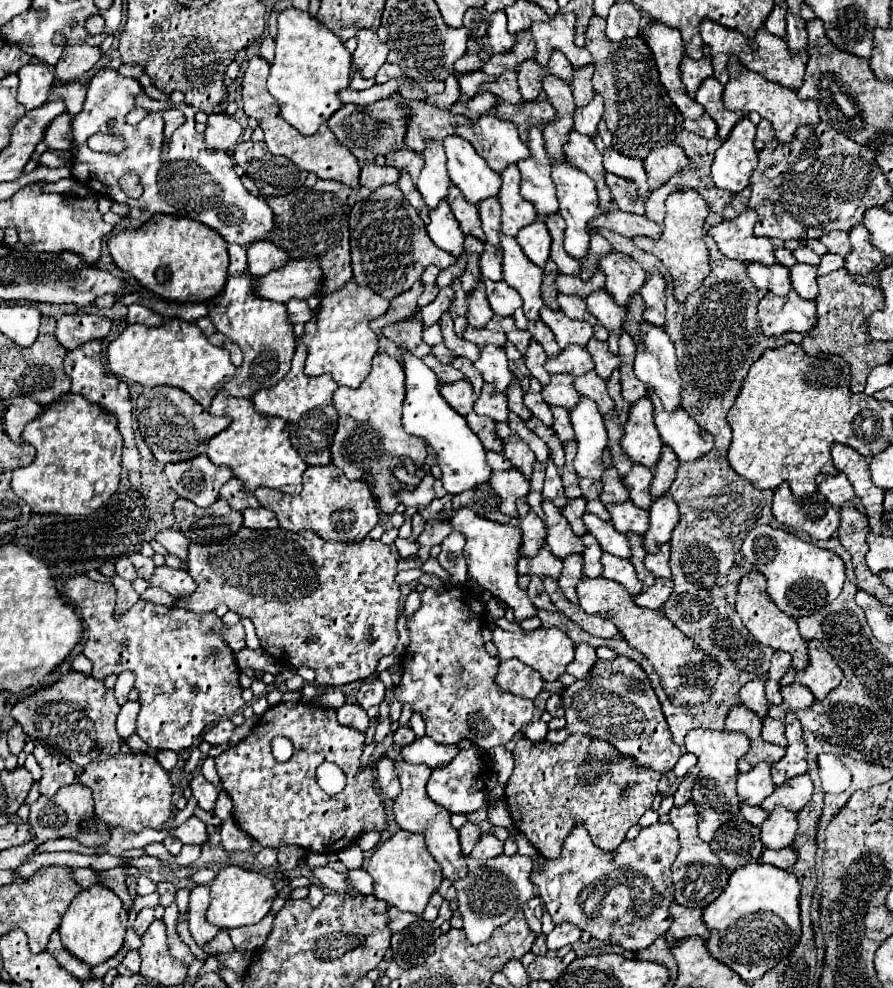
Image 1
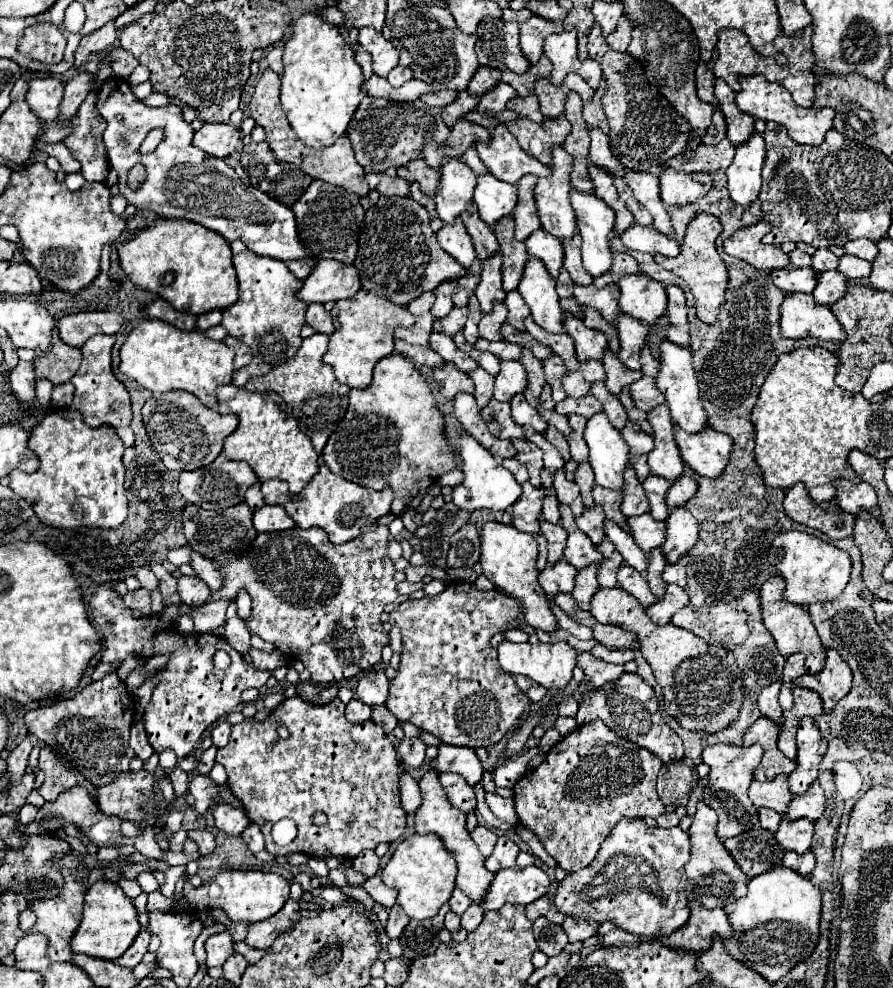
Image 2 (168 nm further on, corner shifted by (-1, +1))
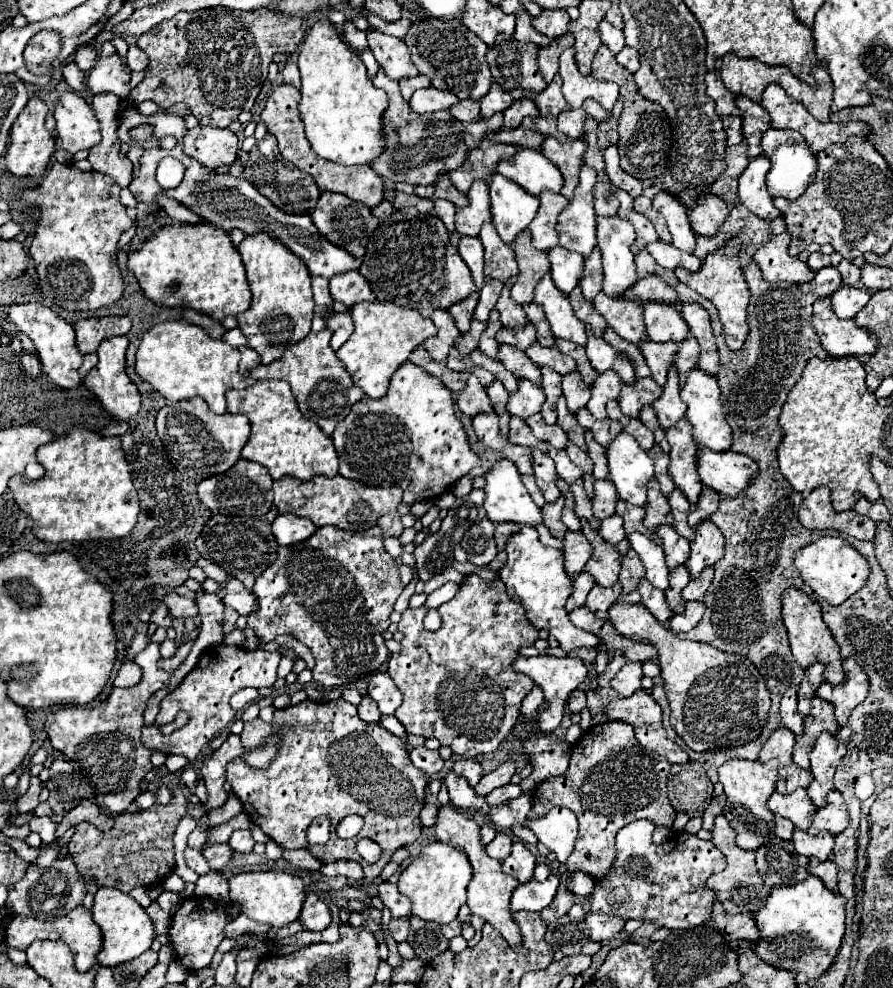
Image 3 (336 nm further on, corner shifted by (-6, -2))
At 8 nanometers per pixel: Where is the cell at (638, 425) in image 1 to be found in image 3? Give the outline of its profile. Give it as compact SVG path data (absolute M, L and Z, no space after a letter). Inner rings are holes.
M681 419L675 427L667 429L667 441L671 445L671 465L669 473L675 481L675 485L683 491L687 501L691 505L697 505L703 483L697 473L697 453L699 443L693 441L693 427L687 419Z

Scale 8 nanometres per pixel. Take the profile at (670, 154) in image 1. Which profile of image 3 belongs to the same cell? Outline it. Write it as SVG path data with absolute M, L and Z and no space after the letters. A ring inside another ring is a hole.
M717 195L705 197L705 201L701 201L701 205L697 205L697 209L687 211L693 231L703 237L717 235L717 231L725 223L727 215L729 215L727 203L723 199L719 199Z

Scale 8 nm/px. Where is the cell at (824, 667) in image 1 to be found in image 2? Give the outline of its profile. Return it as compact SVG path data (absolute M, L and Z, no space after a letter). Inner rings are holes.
M828 648L824 668L818 674L804 674L796 678L794 686L818 692L824 702L824 712L832 712L836 702L844 698L844 694L848 694L848 690L852 688L850 682L852 682L852 670L836 650Z

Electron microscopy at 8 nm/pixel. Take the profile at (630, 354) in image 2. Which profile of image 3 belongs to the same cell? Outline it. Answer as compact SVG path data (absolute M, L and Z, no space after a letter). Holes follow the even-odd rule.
M645 341L645 345L639 345L643 357L647 359L647 365L651 369L651 377L663 387L667 381L667 371L675 363L677 355L677 343L653 343Z

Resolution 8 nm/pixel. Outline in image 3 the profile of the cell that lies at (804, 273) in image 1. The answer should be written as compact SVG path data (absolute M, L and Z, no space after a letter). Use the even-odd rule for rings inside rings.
M843 285L837 293L831 295L831 303L833 303L833 309L835 309L837 317L855 319L855 315L867 305L869 297L871 295L865 289Z

